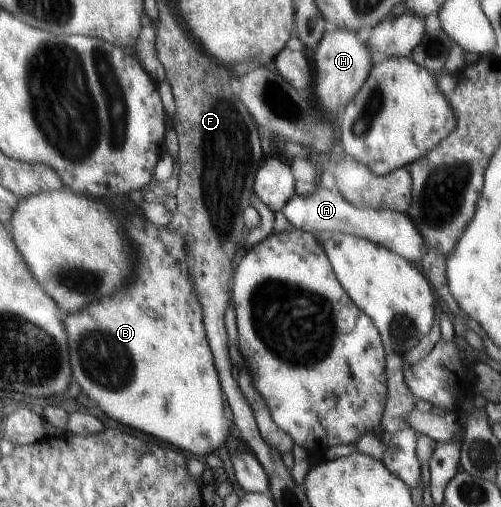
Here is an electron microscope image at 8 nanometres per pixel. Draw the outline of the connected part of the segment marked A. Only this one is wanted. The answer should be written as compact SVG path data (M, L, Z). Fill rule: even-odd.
M318 182L316 188L308 196L293 195L288 205L282 210L293 228L312 232L314 235L321 231L343 232L361 236L389 248L389 251L404 256L410 262L421 261L427 253L426 241L421 231L409 215L390 209L376 210L373 208L358 208L341 195L337 189L325 188Z

